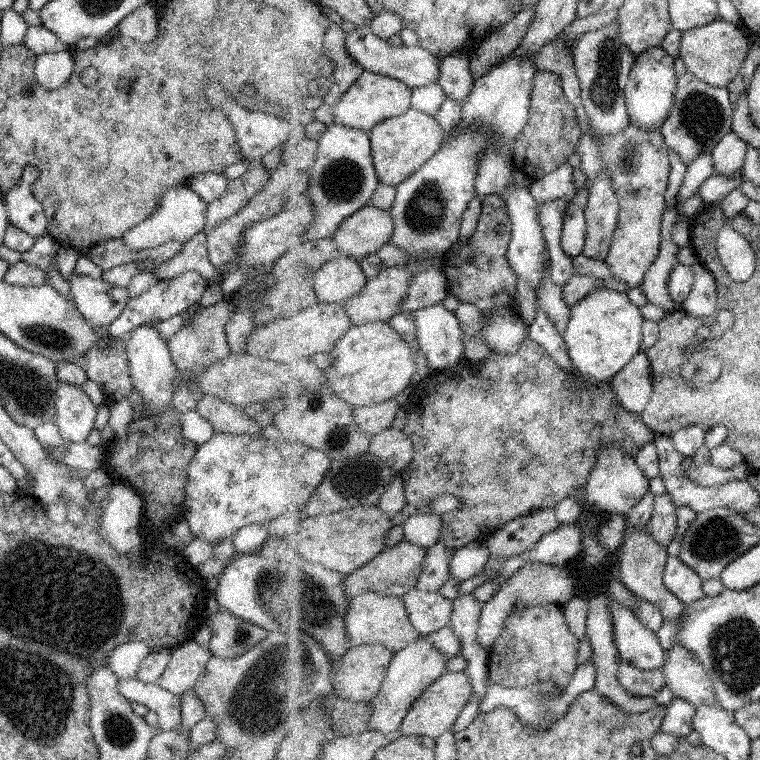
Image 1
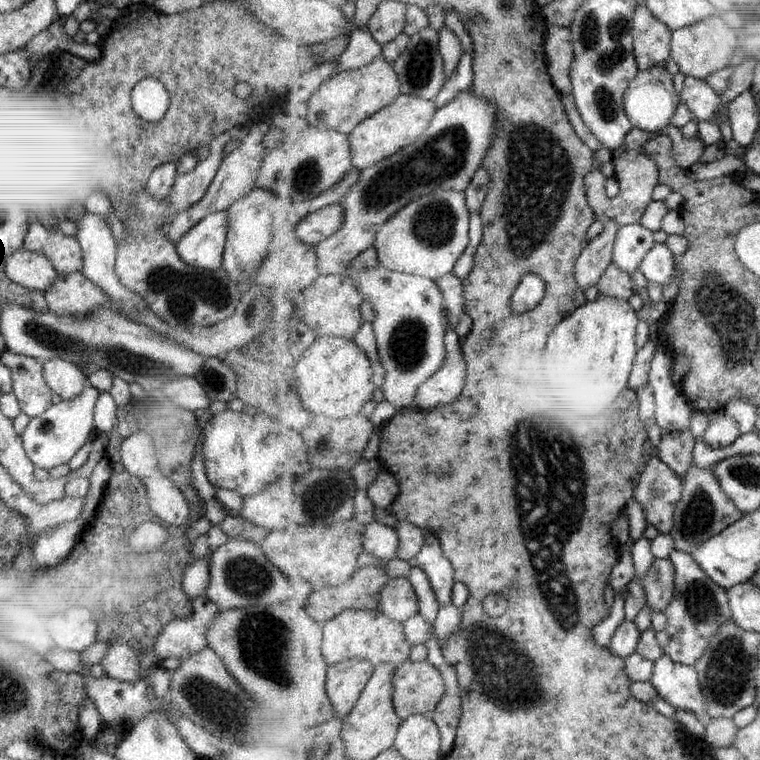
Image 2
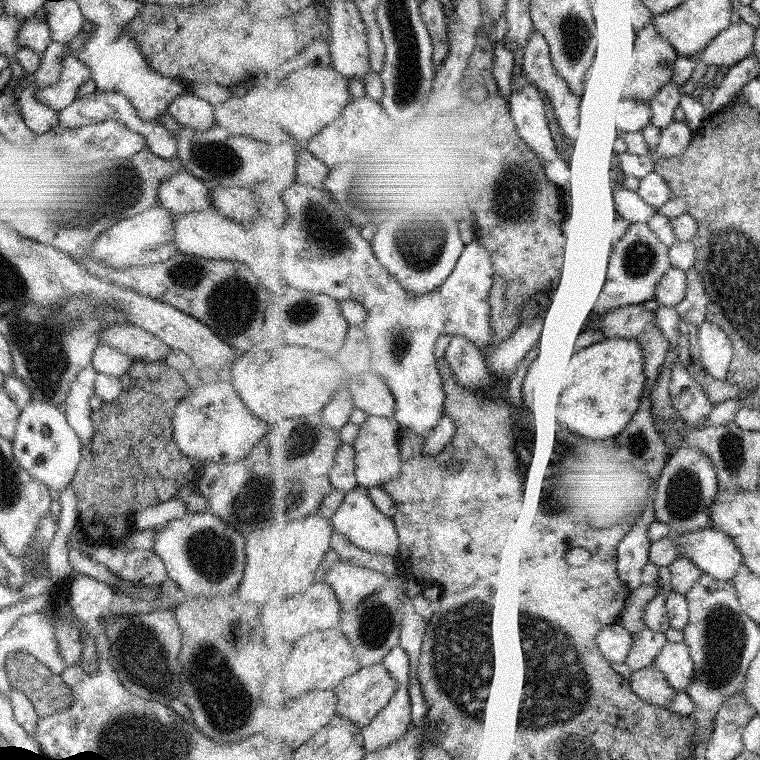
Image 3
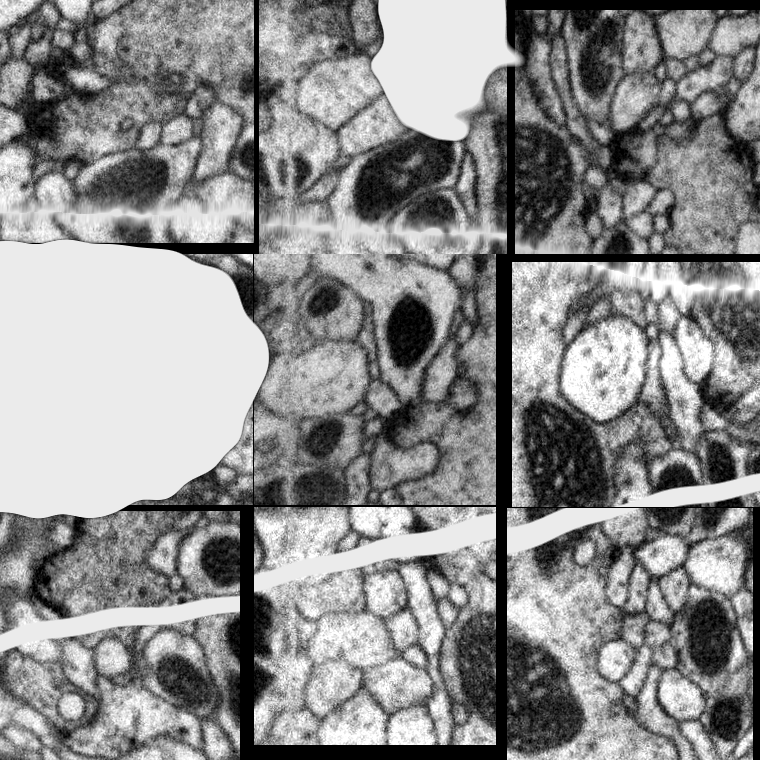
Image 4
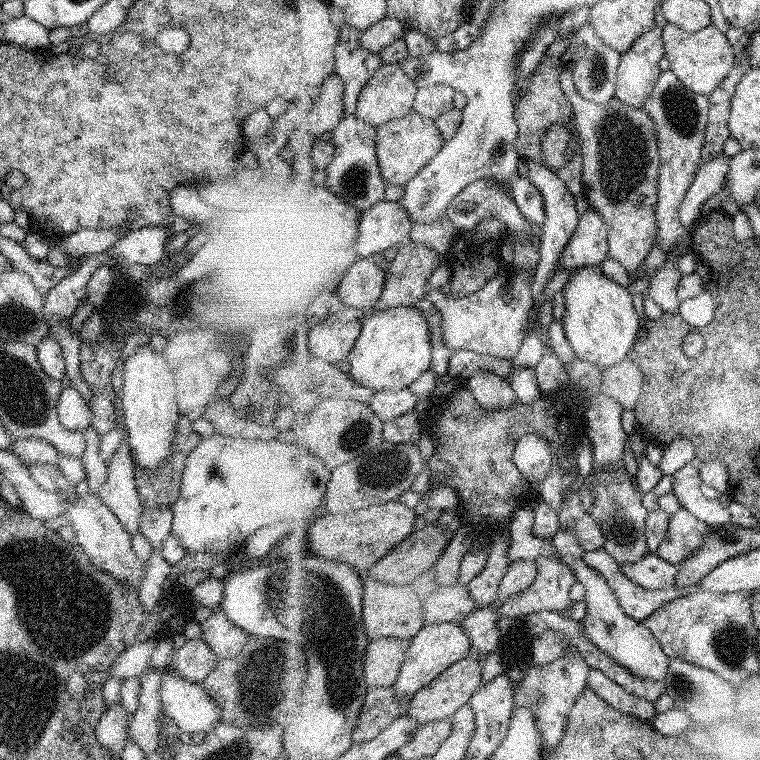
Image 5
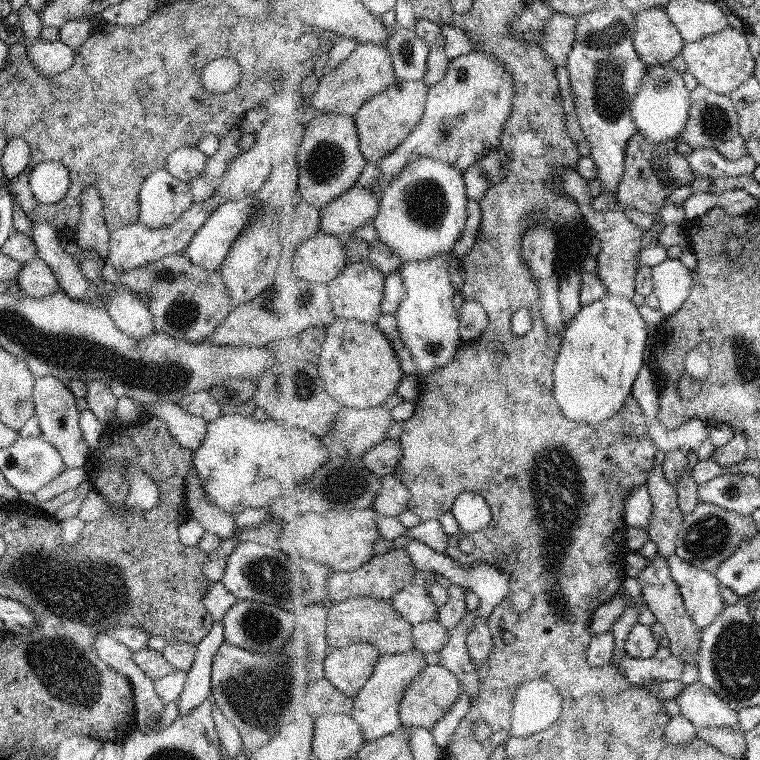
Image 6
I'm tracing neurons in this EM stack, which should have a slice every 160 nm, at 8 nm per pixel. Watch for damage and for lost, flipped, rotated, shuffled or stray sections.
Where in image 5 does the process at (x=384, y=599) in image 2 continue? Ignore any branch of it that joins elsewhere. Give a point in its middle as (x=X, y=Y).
(x=452, y=604)

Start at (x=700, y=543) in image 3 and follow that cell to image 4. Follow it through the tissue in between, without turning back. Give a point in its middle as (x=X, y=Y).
(x=722, y=564)

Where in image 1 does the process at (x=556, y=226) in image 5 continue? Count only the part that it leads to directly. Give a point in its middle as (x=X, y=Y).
(x=574, y=236)

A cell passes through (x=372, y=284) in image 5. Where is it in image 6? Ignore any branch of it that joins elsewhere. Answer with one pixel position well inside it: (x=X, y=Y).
(x=321, y=259)

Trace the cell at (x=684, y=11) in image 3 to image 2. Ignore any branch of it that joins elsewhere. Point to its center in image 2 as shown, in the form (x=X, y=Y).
(x=700, y=50)

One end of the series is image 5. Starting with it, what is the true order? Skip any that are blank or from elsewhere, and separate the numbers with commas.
5, 1, 6, 2, 4, 3

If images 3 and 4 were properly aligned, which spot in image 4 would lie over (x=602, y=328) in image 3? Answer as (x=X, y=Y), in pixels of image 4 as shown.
(x=592, y=320)

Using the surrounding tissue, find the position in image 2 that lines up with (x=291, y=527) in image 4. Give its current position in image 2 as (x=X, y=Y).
(x=296, y=551)

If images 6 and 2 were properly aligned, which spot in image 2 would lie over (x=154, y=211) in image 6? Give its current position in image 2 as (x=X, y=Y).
(x=161, y=217)

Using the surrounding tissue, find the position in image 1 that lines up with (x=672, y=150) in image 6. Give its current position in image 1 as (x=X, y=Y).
(x=666, y=142)

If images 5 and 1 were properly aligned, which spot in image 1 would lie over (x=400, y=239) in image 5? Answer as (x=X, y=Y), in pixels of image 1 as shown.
(x=397, y=245)

